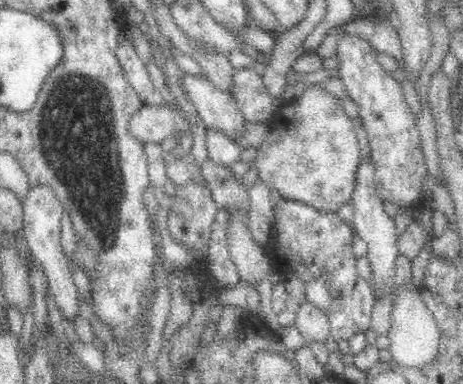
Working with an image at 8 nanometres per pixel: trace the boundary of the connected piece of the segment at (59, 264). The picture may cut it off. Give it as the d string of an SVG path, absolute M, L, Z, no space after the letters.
M43 186L35 189L30 188L27 199L22 205L22 218L24 221L22 231L29 253L42 266L46 275L50 293L61 310L70 320L78 312L78 290L71 278L68 262L65 260L63 245L61 244L61 219L63 219L64 207L61 205L55 190Z

